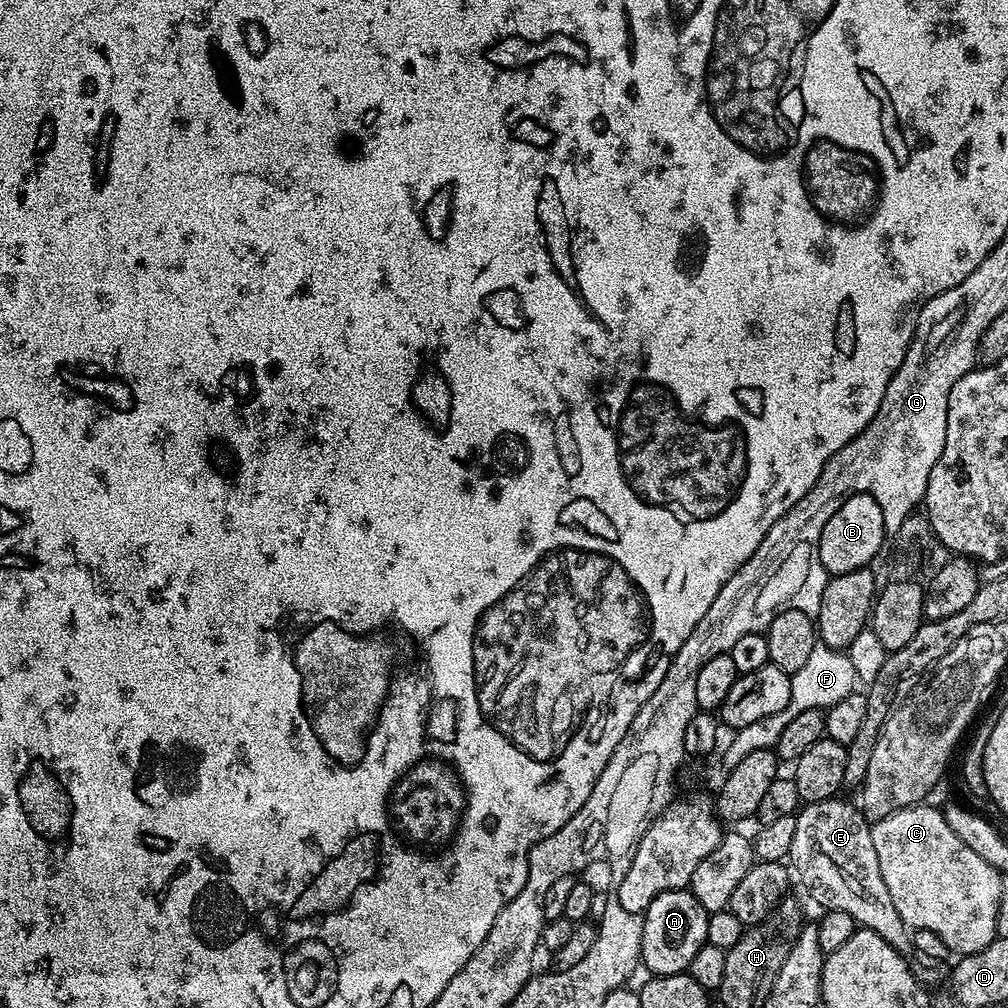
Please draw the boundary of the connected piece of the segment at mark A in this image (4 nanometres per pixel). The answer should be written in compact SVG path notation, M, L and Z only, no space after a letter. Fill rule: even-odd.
M688 888L666 890L650 902L650 906L642 913L642 942L640 943L640 959L643 967L649 968L652 976L673 976L679 972L687 973L690 962L694 962L694 954L707 941L706 926L710 913L694 898Z

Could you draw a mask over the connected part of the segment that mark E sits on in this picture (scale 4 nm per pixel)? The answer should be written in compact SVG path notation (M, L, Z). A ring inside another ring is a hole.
M833 798L804 804L795 813L796 825L794 826L794 842L790 842L787 859L790 861L791 871L804 883L806 891L812 895L816 904L821 904L821 909L830 912L850 914L859 927L874 930L878 938L886 938L894 950L905 954L913 951L909 929L902 922L898 909L894 906L894 898L890 898L890 890L886 890L886 881L882 878L882 870L878 870L878 854L874 850L872 837L872 824L864 817L855 803L847 804L844 798Z

